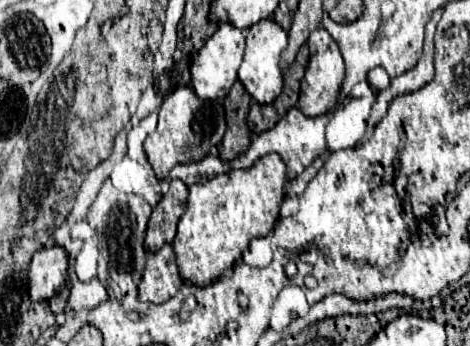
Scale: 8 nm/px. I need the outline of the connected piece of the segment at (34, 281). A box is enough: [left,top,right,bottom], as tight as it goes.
[28,246,68,302]

